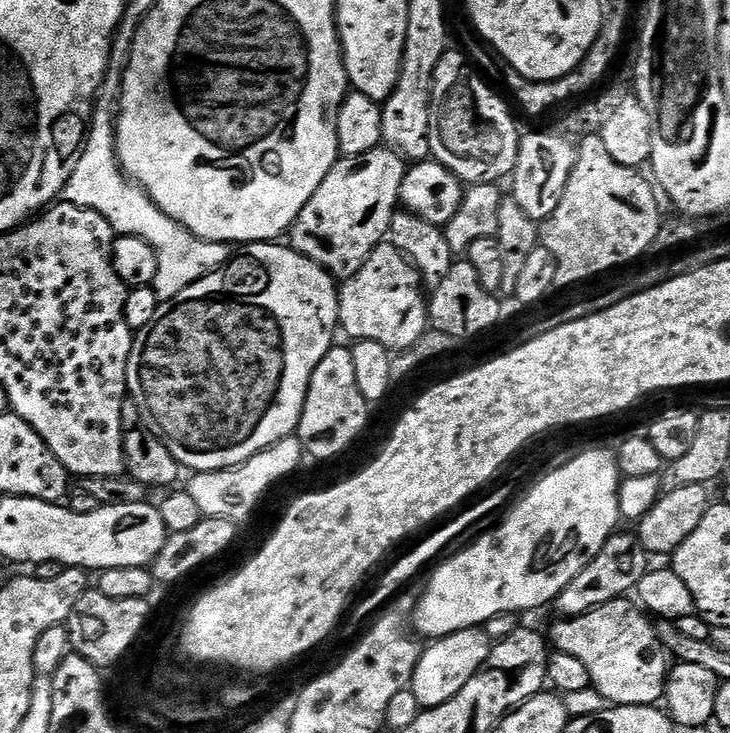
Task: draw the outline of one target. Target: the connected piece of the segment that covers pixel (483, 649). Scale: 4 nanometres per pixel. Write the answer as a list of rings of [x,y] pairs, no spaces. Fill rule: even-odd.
[[[483,627],[458,630],[449,636],[442,636],[431,641],[432,644],[421,651],[418,666],[412,675],[410,685],[414,698],[418,698],[421,709],[442,706],[442,702],[450,702],[474,674],[478,674],[488,661],[492,652],[493,640],[484,632]]]

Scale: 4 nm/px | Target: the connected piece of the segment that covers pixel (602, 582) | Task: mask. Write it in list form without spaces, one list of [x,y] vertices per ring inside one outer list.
[[[613,533],[606,546],[587,564],[586,569],[582,570],[582,574],[574,578],[570,586],[555,600],[554,608],[560,612],[559,615],[566,618],[581,616],[600,605],[605,605],[606,602],[629,595],[649,571],[648,560],[650,561],[649,553],[639,546],[639,539],[635,535]]]

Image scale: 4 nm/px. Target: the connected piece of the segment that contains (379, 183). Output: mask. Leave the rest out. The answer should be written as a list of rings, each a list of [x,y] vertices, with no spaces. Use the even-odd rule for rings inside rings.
[[[387,146],[370,150],[366,154],[346,156],[336,161],[336,165],[322,178],[322,186],[314,190],[314,198],[302,206],[302,214],[292,223],[290,229],[290,247],[298,254],[313,260],[322,266],[334,278],[341,281],[352,275],[368,260],[368,256],[380,244],[385,243],[388,227],[400,204],[402,178],[406,171],[406,161]]]

